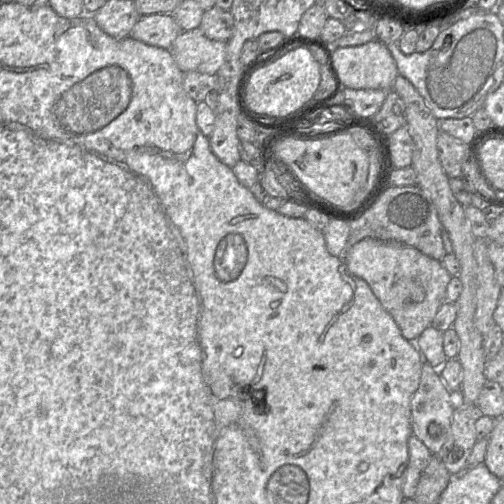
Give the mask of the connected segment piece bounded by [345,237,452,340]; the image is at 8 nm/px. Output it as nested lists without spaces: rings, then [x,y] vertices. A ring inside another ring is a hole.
[[[365,237],[355,243],[346,255],[345,264],[352,274],[368,283],[374,295],[393,317],[407,340],[418,338],[431,325],[439,307],[446,301],[446,287],[452,277],[441,261],[422,253],[420,250],[399,241],[383,241],[372,237]]]

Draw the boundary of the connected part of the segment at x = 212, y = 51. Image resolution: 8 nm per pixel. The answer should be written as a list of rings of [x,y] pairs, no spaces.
[[[200,28],[181,31],[168,49],[183,72],[216,74],[226,57],[226,42],[208,38]]]

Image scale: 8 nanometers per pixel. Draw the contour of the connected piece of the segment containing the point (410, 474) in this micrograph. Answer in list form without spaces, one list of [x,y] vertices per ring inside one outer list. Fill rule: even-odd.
[[[413,434],[408,438],[408,466],[405,470],[405,479],[402,486],[404,498],[413,498],[417,484],[424,469],[429,464],[432,453]]]

